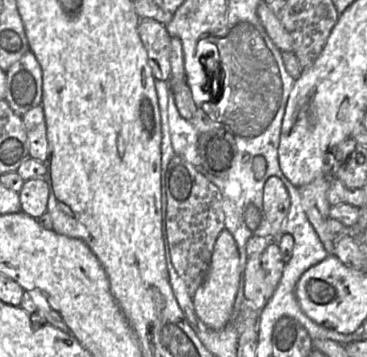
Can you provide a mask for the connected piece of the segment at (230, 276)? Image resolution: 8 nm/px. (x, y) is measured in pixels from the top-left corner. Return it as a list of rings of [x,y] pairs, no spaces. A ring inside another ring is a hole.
[[[224,228],[215,241],[206,278],[193,296],[194,310],[198,318],[212,330],[219,331],[224,329],[232,318],[240,283],[239,261],[239,251],[235,239]]]

